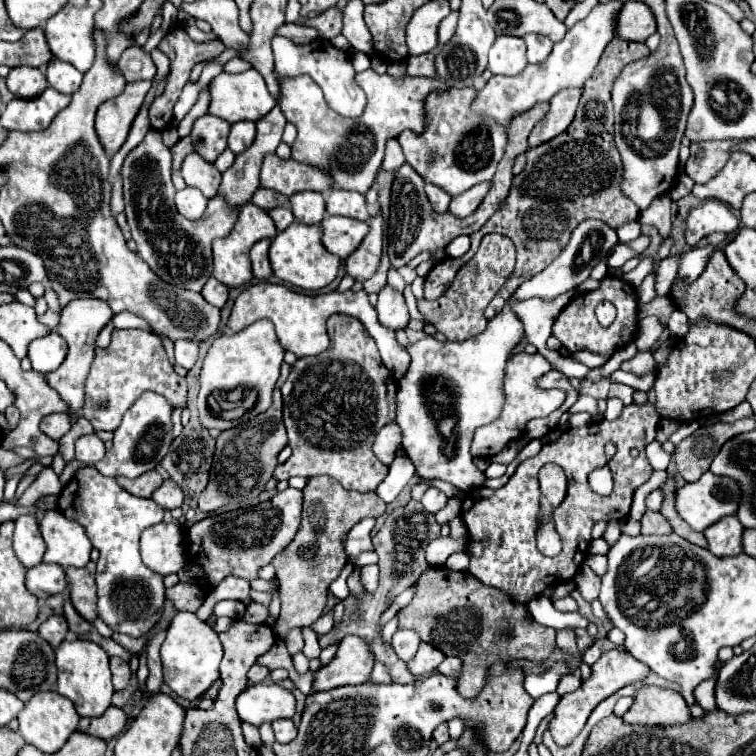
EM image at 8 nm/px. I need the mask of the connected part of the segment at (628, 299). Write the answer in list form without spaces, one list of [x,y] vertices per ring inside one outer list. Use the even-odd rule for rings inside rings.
[[[605,276],[601,280],[601,286],[597,290],[585,292],[585,294],[577,294],[557,316],[555,324],[553,324],[553,336],[567,348],[567,350],[591,350],[597,354],[605,354],[611,356],[615,350],[623,348],[625,344],[629,344],[633,340],[637,332],[637,296],[635,296],[635,288],[631,284],[627,284],[623,278],[619,276]],[[601,300],[609,300],[615,304],[617,308],[617,318],[609,328],[603,328],[597,318],[595,318],[595,306]]]

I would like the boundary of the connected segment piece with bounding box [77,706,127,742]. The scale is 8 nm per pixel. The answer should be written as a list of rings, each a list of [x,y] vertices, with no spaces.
[[[111,706],[103,716],[99,718],[81,718],[79,720],[79,726],[77,730],[83,732],[83,734],[89,734],[89,736],[95,736],[95,738],[101,738],[101,740],[111,740],[113,736],[121,734],[123,728],[127,724],[127,716],[121,708],[115,708]]]

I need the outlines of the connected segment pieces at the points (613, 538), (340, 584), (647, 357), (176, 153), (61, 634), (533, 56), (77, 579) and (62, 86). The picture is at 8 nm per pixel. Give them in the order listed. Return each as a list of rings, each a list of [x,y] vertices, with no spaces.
[[[611,520],[608,522],[606,531],[602,537],[605,538],[606,542],[610,546],[613,546],[613,544],[615,544],[619,539],[620,535],[620,523],[618,521]]]
[[[347,562],[347,564],[345,564],[345,568],[341,570],[339,578],[337,578],[335,582],[331,582],[329,590],[331,590],[331,594],[333,594],[335,598],[339,598],[339,600],[345,600],[345,598],[349,596],[349,588],[347,588],[347,578],[351,576],[351,572],[353,572],[353,570],[355,570],[353,562]]]
[[[637,352],[635,358],[631,358],[631,360],[627,360],[627,362],[621,364],[621,370],[633,372],[637,376],[653,372],[655,370],[655,358],[653,358],[651,352]]]
[[[187,136],[187,138],[183,138],[183,140],[179,140],[173,148],[171,148],[171,154],[173,154],[173,170],[179,170],[181,168],[181,162],[183,162],[183,158],[187,156],[187,154],[191,154],[193,152],[193,144],[191,144],[191,138]]]
[[[51,616],[51,618],[47,618],[43,624],[41,624],[41,628],[39,628],[39,636],[43,638],[43,640],[47,640],[53,648],[57,648],[63,640],[65,640],[65,636],[67,636],[67,620],[63,618],[63,616]]]
[[[527,34],[527,36],[523,36],[523,40],[527,44],[527,60],[529,60],[529,64],[539,64],[551,54],[553,42],[547,36]]]
[[[89,562],[83,568],[65,568],[67,582],[71,586],[71,602],[75,610],[87,622],[93,622],[97,618],[97,586],[95,586],[95,562]]]
[[[55,58],[55,62],[51,62],[51,66],[47,66],[45,76],[47,76],[49,86],[63,94],[77,92],[81,86],[81,78],[83,78],[83,74],[79,70],[75,70],[75,66],[71,66],[69,62],[63,62],[59,58]]]

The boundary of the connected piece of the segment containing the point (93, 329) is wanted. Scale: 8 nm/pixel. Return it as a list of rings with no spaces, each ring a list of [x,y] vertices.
[[[99,298],[69,302],[69,306],[63,308],[63,312],[61,312],[61,322],[59,322],[57,330],[67,340],[69,352],[67,352],[65,362],[55,372],[45,374],[45,380],[53,390],[59,392],[59,396],[71,406],[71,410],[81,410],[83,408],[85,378],[87,378],[89,366],[91,366],[91,362],[95,358],[95,338],[111,322],[111,318],[113,318],[113,310],[109,308],[107,302],[103,302]]]

